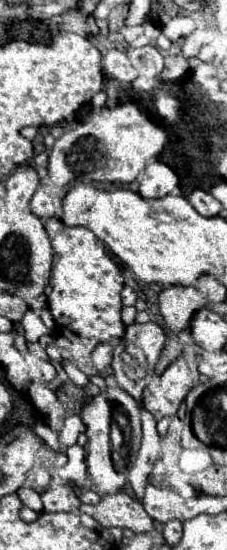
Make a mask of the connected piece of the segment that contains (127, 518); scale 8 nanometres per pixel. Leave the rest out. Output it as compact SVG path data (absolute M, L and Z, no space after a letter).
M116 491L116 495L104 495L96 505L80 505L80 509L82 513L98 519L104 527L120 527L134 533L152 533L152 519L146 515L142 503L124 491Z

